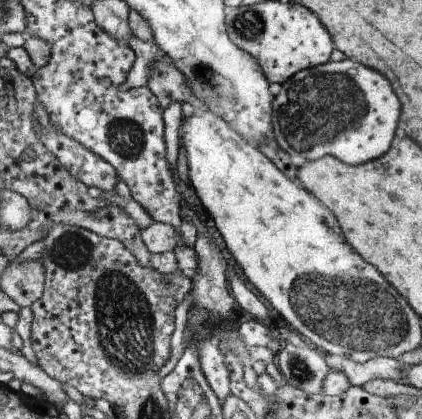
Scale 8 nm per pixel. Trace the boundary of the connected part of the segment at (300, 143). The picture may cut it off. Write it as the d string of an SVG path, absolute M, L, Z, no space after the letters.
M348 58L297 72L282 84L280 93L272 100L272 128L276 142L292 158L309 161L332 155L346 164L359 165L380 158L392 146L400 118L400 100L388 80L376 70Z

